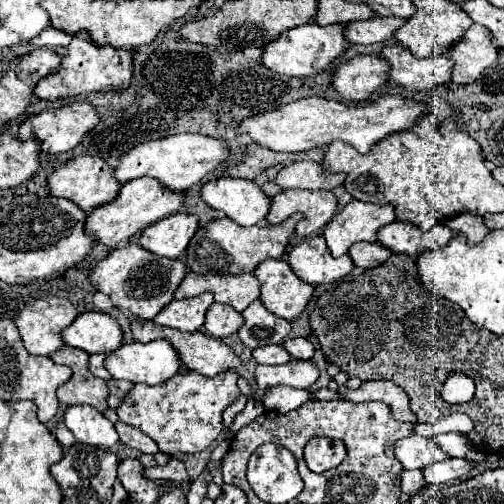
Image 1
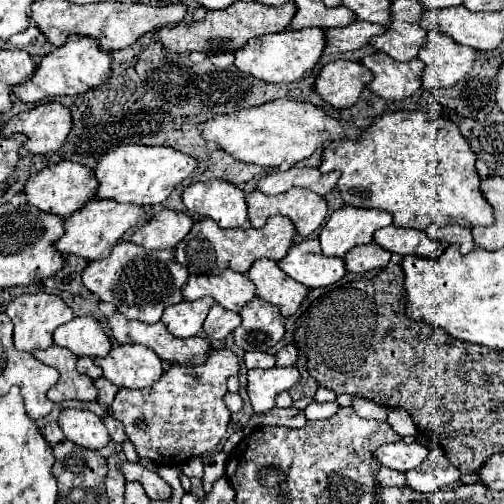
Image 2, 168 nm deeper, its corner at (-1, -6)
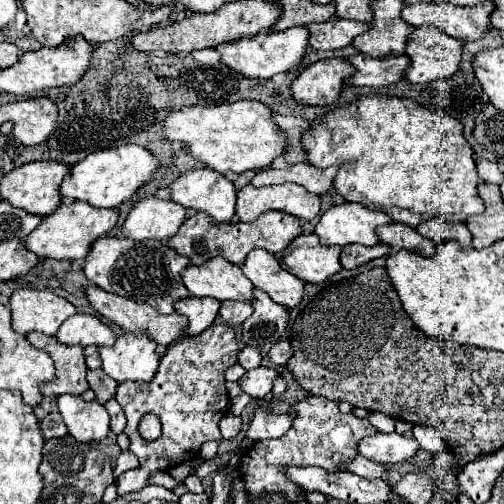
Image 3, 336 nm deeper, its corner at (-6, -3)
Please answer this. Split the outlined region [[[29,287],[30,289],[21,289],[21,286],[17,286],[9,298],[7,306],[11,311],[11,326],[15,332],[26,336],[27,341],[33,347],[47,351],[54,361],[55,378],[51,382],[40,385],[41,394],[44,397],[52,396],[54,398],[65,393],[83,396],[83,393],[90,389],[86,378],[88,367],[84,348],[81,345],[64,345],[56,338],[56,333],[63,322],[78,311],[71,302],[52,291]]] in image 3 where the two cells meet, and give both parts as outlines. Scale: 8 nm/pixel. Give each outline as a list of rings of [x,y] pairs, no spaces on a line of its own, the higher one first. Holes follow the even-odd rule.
[[[17,286],[9,298],[7,306],[11,311],[12,328],[23,336],[32,331],[56,336],[63,322],[78,313],[77,309],[52,291],[29,287]]]
[[[36,331],[27,333],[26,339],[33,347],[47,351],[54,361],[55,378],[40,385],[44,397],[57,398],[65,393],[83,396],[90,389],[86,378],[88,367],[81,345],[64,345],[56,336]]]

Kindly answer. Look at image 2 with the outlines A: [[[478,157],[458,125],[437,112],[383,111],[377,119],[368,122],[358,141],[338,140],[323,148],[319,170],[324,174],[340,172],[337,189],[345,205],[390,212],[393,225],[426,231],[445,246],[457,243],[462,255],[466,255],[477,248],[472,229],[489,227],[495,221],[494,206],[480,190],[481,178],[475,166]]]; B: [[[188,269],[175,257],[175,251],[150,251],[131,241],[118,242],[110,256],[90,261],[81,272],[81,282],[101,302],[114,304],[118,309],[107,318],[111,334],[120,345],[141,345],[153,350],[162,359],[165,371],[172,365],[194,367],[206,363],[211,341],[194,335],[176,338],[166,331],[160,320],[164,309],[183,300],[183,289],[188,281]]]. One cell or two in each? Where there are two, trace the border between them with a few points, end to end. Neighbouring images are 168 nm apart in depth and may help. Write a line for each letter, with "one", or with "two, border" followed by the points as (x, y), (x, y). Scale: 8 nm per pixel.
A: two, border (471, 229), (465, 225), (452, 223), (440, 226), (431, 224), (424, 230)
B: two, border (117, 312), (119, 311), (125, 317), (141, 321), (159, 321)

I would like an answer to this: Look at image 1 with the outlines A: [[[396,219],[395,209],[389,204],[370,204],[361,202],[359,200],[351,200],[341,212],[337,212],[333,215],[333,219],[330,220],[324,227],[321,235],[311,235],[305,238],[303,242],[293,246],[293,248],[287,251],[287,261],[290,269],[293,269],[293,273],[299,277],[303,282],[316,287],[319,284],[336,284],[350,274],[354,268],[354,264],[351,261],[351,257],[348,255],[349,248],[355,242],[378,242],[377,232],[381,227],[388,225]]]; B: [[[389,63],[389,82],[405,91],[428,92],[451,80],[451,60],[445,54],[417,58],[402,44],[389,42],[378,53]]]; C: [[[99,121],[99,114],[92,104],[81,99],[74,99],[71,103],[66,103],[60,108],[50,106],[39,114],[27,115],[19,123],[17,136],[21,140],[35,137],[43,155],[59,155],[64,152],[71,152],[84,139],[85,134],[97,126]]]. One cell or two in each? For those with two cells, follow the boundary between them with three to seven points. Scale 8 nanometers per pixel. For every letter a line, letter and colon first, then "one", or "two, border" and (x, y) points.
A: two, border (322, 234), (329, 251), (335, 257), (347, 255)
B: one
C: one

